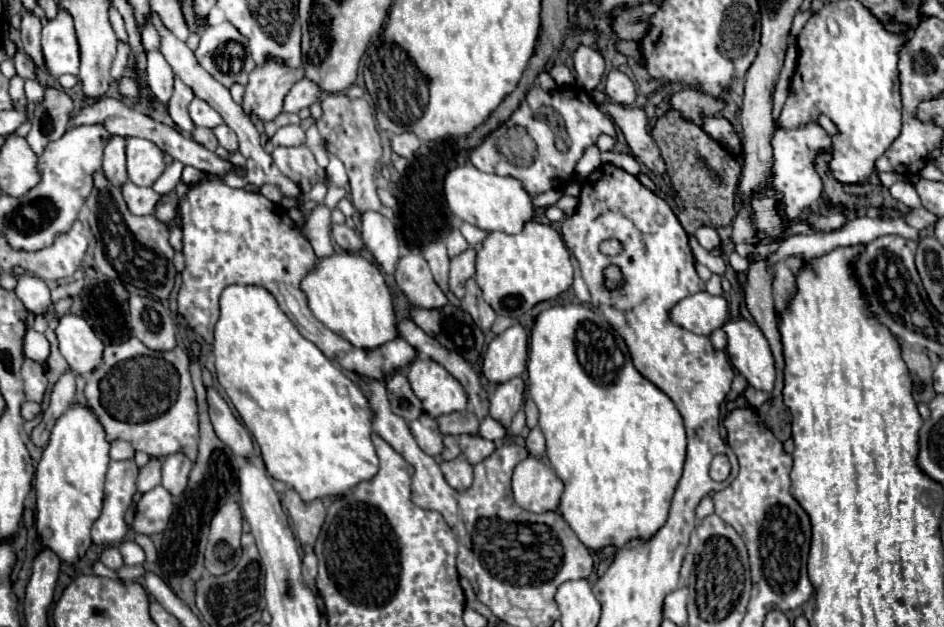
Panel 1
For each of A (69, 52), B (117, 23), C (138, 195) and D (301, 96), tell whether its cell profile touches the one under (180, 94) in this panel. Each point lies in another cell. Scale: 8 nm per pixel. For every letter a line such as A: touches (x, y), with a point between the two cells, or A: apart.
A: apart
B: apart
C: apart
D: apart

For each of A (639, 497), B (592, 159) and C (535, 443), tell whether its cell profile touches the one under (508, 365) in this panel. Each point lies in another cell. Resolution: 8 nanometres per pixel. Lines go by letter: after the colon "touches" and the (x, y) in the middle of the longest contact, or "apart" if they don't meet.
A: touches (527, 352)
B: apart
C: apart

